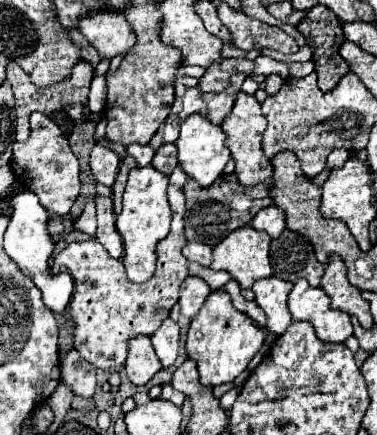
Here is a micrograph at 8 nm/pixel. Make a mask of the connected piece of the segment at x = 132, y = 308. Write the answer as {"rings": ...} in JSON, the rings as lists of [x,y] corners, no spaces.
{"rings":[[[168,188],[168,202],[172,208],[172,228],[164,240],[158,242],[156,272],[150,280],[134,284],[126,278],[122,260],[112,260],[96,238],[72,242],[52,260],[52,274],[68,272],[74,280],[74,292],[66,308],[68,320],[74,322],[74,350],[98,370],[122,368],[126,360],[126,340],[138,334],[154,334],[168,318],[170,308],[178,300],[178,288],[188,276],[188,260],[182,256],[184,238],[184,194],[182,188]]]}

